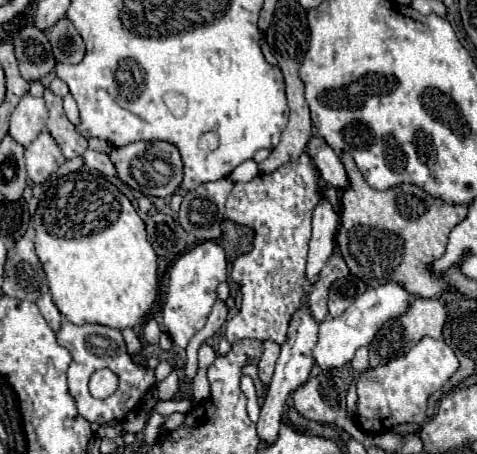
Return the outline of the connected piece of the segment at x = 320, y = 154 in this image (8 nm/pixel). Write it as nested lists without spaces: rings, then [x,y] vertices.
[[[312,137],[306,145],[306,151],[310,155],[310,159],[314,161],[314,165],[318,167],[322,179],[336,187],[336,189],[346,189],[348,187],[348,175],[346,169],[340,161],[340,157],[332,151],[332,147],[324,141],[324,137]]]

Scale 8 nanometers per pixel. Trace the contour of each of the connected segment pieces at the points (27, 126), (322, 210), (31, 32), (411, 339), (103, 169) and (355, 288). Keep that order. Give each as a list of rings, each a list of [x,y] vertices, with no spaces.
[[[26,93],[10,117],[10,135],[26,147],[44,129],[46,119],[48,119],[48,109],[44,105],[44,99]]]
[[[320,201],[314,209],[312,217],[312,239],[310,239],[310,253],[306,275],[310,281],[316,281],[320,269],[326,265],[328,257],[334,253],[334,237],[340,225],[340,215],[332,211],[328,201]]]
[[[6,21],[2,23],[2,31],[2,41],[12,41],[14,45],[20,75],[26,81],[38,81],[52,71],[56,61],[52,55],[50,41],[40,29],[36,29],[32,23],[14,27],[12,21]]]
[[[420,297],[410,299],[408,311],[402,313],[400,317],[396,317],[396,319],[392,319],[392,321],[386,321],[380,327],[380,331],[376,333],[374,341],[368,345],[368,349],[370,349],[370,365],[376,367],[376,365],[382,365],[382,363],[386,363],[386,361],[390,361],[394,357],[406,355],[422,337],[440,339],[444,321],[446,321],[446,309],[438,299],[420,299]]]
[[[86,151],[84,153],[84,163],[86,163],[86,167],[90,167],[90,169],[96,169],[96,171],[100,171],[102,175],[106,175],[106,177],[116,177],[116,167],[112,165],[112,161],[110,161],[110,155],[108,153],[98,153],[98,151]]]
[[[348,275],[344,279],[338,279],[332,283],[330,287],[330,299],[328,299],[328,311],[332,317],[342,315],[352,301],[356,301],[356,297],[360,297],[360,293],[366,291],[366,285],[356,277],[356,275]]]

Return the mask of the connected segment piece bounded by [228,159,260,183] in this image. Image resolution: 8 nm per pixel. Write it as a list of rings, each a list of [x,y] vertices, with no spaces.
[[[250,159],[250,161],[244,161],[242,165],[238,165],[228,177],[236,183],[236,181],[250,181],[252,177],[256,177],[260,171],[258,171],[258,165]]]

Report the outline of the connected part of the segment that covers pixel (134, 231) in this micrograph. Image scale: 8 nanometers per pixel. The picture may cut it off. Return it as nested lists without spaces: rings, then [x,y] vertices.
[[[74,171],[58,177],[50,183],[42,201],[38,203],[38,209],[34,213],[34,229],[36,255],[40,257],[40,263],[46,271],[52,301],[60,309],[64,319],[74,325],[96,323],[114,329],[126,329],[140,323],[140,319],[156,299],[158,265],[156,253],[146,239],[144,221],[138,217],[128,197],[118,191],[118,187],[114,187],[108,179],[86,171]]]

